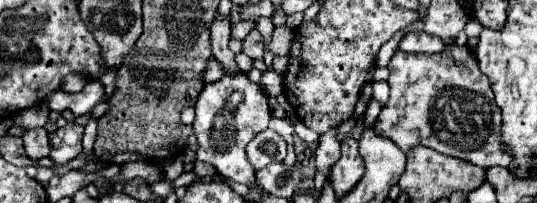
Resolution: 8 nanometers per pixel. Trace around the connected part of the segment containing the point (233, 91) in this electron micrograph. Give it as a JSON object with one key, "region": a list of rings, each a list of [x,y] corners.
{"region":[[[224,75],[216,83],[206,85],[196,101],[196,121],[194,121],[194,135],[198,137],[196,159],[214,165],[218,173],[228,179],[252,185],[254,169],[248,163],[246,145],[252,141],[252,137],[256,137],[262,129],[268,127],[268,121],[270,121],[268,97],[262,91],[262,87],[248,81],[246,75],[238,77]]]}

